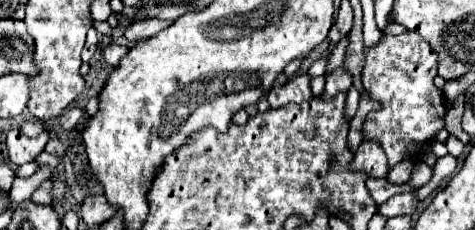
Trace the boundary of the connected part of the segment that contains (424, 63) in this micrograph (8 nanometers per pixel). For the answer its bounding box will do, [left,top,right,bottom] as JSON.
[362,32,448,168]

